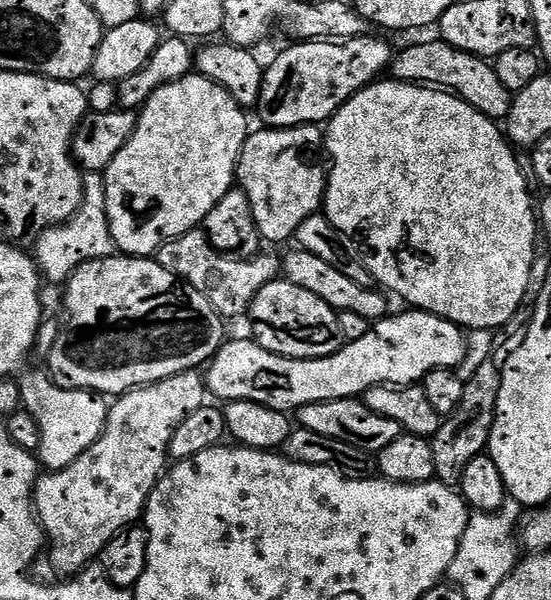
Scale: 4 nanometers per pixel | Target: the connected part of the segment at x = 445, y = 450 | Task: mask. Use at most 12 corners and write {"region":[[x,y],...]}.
{"region":[[502,372],[465,381],[460,408],[430,447],[435,479],[457,487],[490,445]]}

